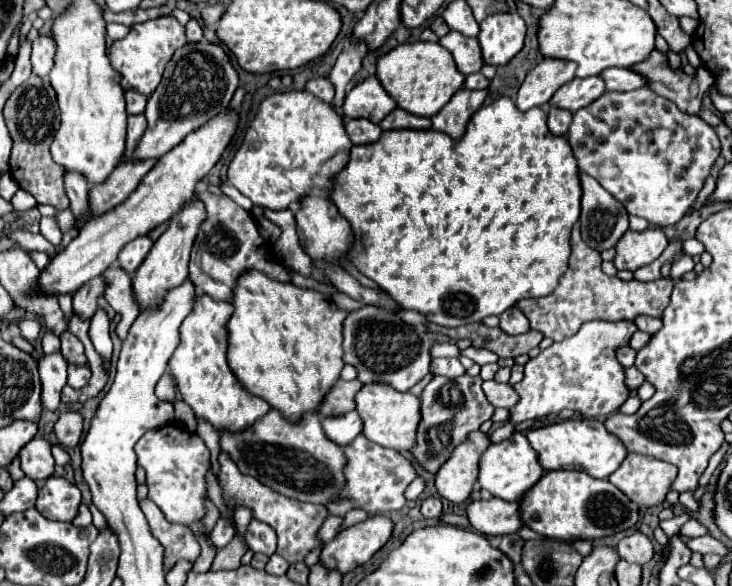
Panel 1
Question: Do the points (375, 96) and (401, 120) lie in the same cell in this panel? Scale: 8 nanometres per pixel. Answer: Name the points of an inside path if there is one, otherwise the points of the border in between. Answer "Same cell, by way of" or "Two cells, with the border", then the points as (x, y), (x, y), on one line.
Two cells, with the border (380, 124), (380, 121), (382, 121), (382, 119), (384, 119), (386, 115), (389, 115), (394, 109), (398, 108)

